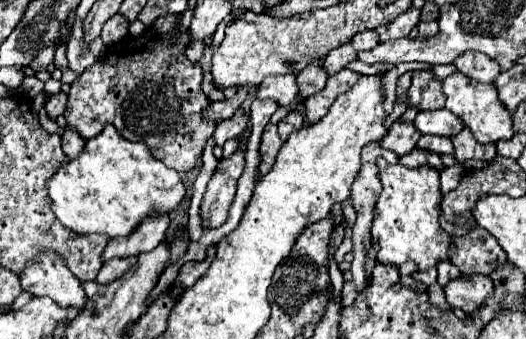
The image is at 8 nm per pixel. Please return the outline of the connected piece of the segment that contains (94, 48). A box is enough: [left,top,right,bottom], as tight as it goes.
[67,20,105,76]

